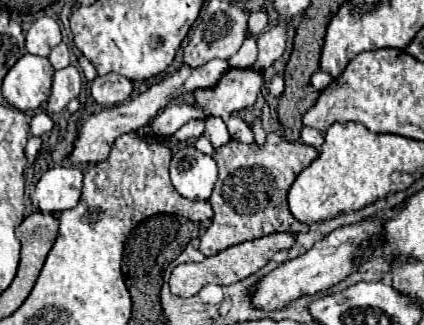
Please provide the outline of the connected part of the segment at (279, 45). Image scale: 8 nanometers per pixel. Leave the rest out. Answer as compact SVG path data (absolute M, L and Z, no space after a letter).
M280 20L268 32L258 36L258 60L252 64L252 70L266 72L284 52L288 40L288 22Z

